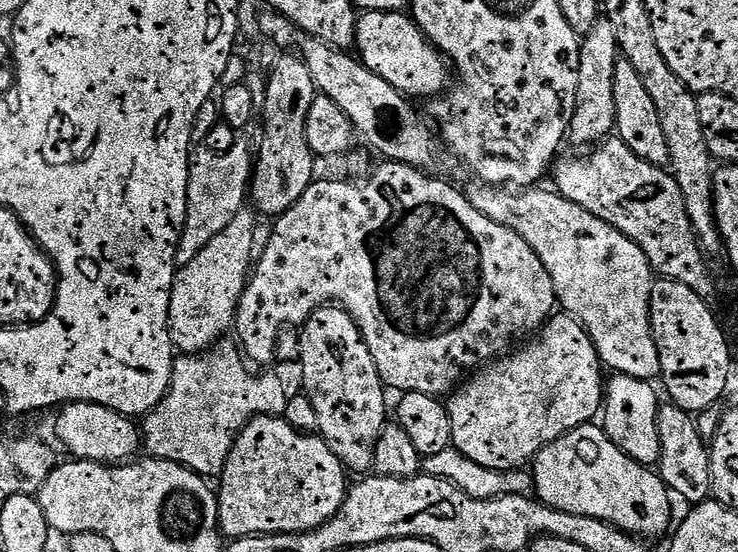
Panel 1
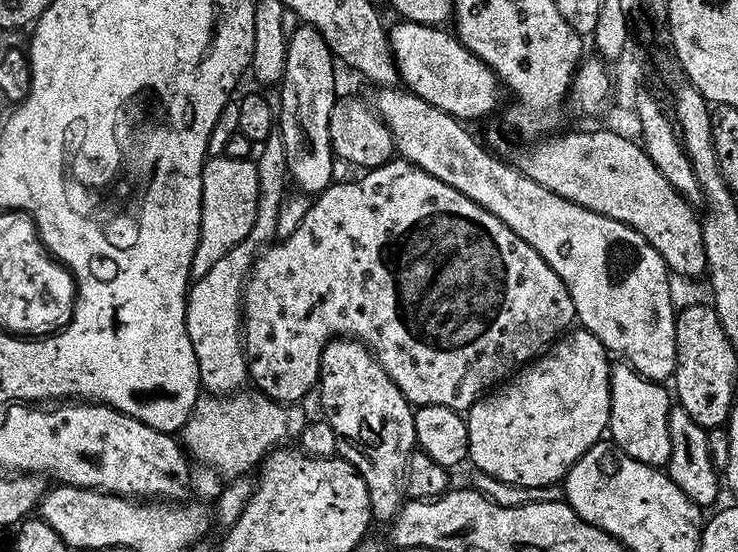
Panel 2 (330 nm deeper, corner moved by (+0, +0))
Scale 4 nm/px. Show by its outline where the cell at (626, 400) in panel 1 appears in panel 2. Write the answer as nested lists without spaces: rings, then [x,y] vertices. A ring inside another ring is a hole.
[[[613,367],[610,372],[610,395],[612,410],[608,417],[611,443],[620,452],[643,464],[663,469],[674,451],[674,439],[669,424],[674,409],[674,400],[663,383],[648,380],[631,367]]]

